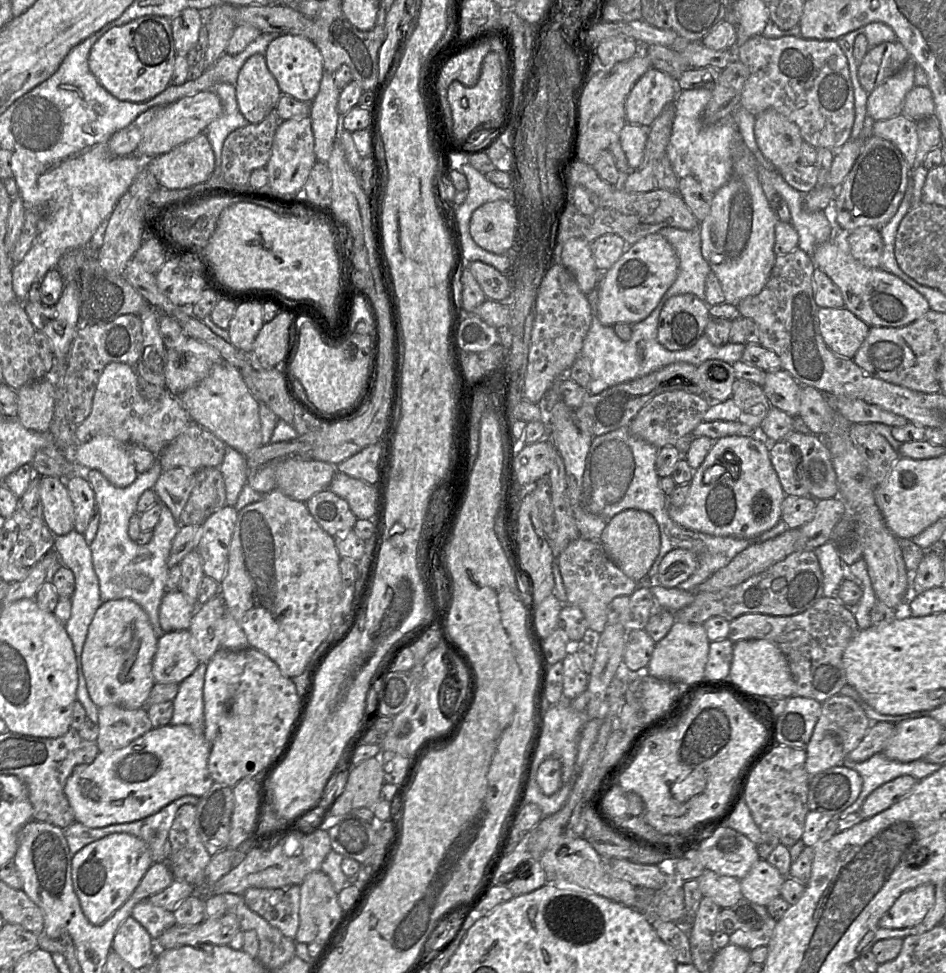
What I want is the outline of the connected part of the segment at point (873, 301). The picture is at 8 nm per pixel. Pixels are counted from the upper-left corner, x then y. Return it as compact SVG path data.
M835 230L833 236L814 251L812 258L841 290L845 308L869 327L902 327L921 318L930 310L926 298L899 277L870 268L857 261L851 254L847 231Z

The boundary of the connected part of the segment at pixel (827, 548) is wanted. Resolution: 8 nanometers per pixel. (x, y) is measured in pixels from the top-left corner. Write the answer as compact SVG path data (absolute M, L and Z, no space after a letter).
M828 541L813 551L817 556L823 575L823 595L837 599L837 589L844 579L838 549Z

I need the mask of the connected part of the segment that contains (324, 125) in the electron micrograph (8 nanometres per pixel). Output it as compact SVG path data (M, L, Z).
M324 70L319 91L310 104L315 155L317 161L322 163L327 163L340 131L340 91L334 82L334 73Z

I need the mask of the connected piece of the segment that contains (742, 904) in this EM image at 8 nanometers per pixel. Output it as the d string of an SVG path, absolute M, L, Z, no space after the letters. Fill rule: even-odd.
M742 898L732 907L719 911L716 927L717 931L728 935L737 930L758 930L762 928L769 916L767 907Z

